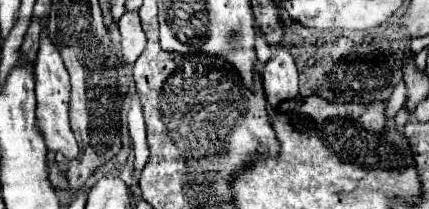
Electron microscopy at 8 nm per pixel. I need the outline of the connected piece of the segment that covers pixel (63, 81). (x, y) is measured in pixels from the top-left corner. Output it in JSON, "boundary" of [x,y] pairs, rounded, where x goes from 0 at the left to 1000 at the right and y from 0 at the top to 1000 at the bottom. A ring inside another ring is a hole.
{"boundary":[[[100,144],[96,172],[96,230],[86,258],[86,306],[82,306],[82,450],[86,450],[86,622],[100,651],[110,718],[119,727],[142,727],[152,756],[170,766],[184,737],[179,670],[170,651],[166,593],[161,593],[161,364],[147,306],[147,278],[138,268],[133,230],[114,201],[110,144]]]}

